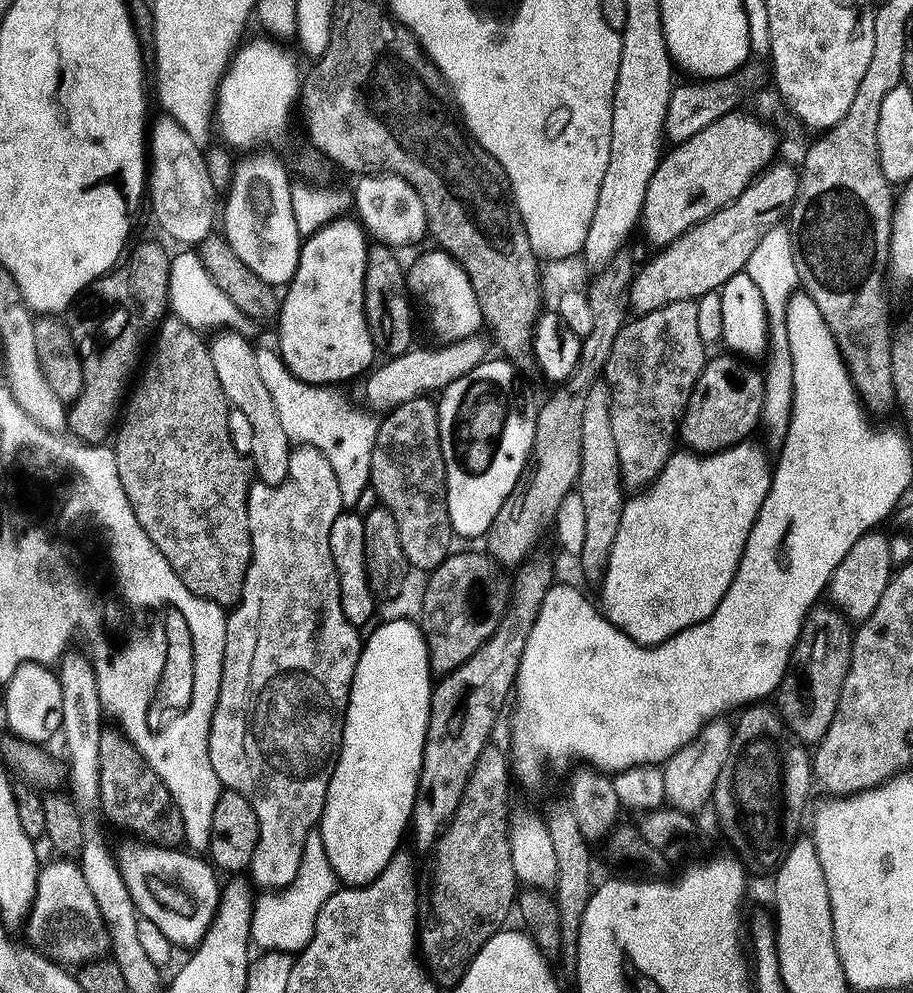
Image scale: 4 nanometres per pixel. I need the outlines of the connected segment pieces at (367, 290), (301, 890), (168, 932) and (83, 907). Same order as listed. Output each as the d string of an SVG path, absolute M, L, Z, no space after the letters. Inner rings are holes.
M371 243L368 248L363 288L363 312L366 314L371 342L388 358L401 356L408 352L414 344L406 274L403 265L400 266L395 256L397 255L389 246Z
M319 831L312 832L306 838L306 850L302 850L302 862L298 874L294 874L294 882L279 890L265 891L261 895L264 897L253 903L251 943L260 950L299 953L314 934L318 910L322 910L326 898L334 895L337 887L336 872L330 866L330 858L326 858L326 846Z
M135 838L124 839L128 840L115 845L114 855L122 882L126 882L126 890L130 890L137 913L154 922L172 945L180 947L181 944L191 949L199 944L220 901L222 884L216 881L213 865L207 859L179 847L159 848L157 844L145 844Z
M72 858L53 861L53 864L45 863L40 869L26 921L27 943L63 966L83 966L107 957L110 952L108 928L98 910L98 902L94 902L94 896L86 886L86 878L82 878L79 863Z

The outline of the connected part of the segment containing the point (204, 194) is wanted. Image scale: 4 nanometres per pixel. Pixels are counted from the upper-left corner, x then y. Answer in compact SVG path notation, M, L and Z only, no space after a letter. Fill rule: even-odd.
M160 114L150 124L150 196L152 192L152 212L160 223L160 228L180 246L197 246L204 238L214 232L212 223L218 220L218 202L216 206L216 188L208 184L208 164L200 153L201 145L190 139L184 128L172 116Z

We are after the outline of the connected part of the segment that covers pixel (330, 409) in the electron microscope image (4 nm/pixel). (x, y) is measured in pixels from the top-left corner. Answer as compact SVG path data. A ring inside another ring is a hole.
M259 347L255 361L258 374L274 401L278 420L283 423L283 430L289 441L293 445L313 447L322 452L338 479L338 490L343 503L347 507L356 505L364 492L367 493L371 483L370 461L379 419L367 411L364 413L350 408L340 392L341 389L337 387L308 384L297 379L273 347Z

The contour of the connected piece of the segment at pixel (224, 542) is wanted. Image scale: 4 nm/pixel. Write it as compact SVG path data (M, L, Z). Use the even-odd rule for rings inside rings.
M173 314L165 315L164 319L159 321L159 328L160 333L156 336L156 349L153 350L152 357L149 358L148 365L144 368L144 377L141 378L136 393L134 393L135 388L131 393L131 396L133 395L132 401L127 401L122 412L122 419L114 432L116 444L111 445L111 450L118 466L118 482L122 482L122 490L134 510L134 518L138 518L138 522L142 526L142 530L146 530L150 542L154 542L154 546L158 546L162 558L166 558L166 562L172 567L174 574L178 574L178 578L184 583L186 590L190 590L195 596L201 596L203 600L209 600L228 610L240 601L246 570L252 561L252 539L248 525L248 490L250 487L248 472L250 476L250 464L245 457L245 461L240 457L239 450L232 445L230 426L224 423L224 411L230 408L230 405L226 397L220 400L222 392L216 392L218 374L214 374L214 362L210 362L208 344L200 337L203 335ZM216 400L220 400L220 408L216 408L216 412L212 412L212 404L216 404Z

